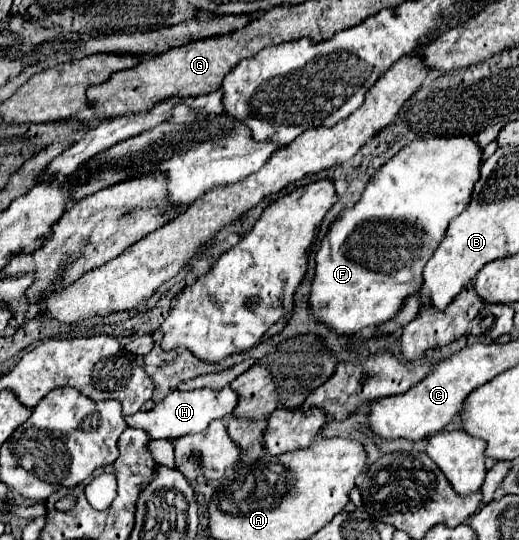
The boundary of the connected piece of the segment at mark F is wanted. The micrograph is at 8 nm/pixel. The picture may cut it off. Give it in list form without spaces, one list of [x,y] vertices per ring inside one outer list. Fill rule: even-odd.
[[[441,137],[413,141],[393,155],[369,181],[361,199],[353,209],[343,209],[323,239],[315,261],[315,277],[311,283],[309,309],[311,315],[327,329],[341,337],[357,335],[365,327],[373,327],[391,319],[409,295],[423,285],[423,267],[431,259],[435,247],[443,239],[447,223],[463,213],[471,187],[479,177],[481,149],[469,137]]]

